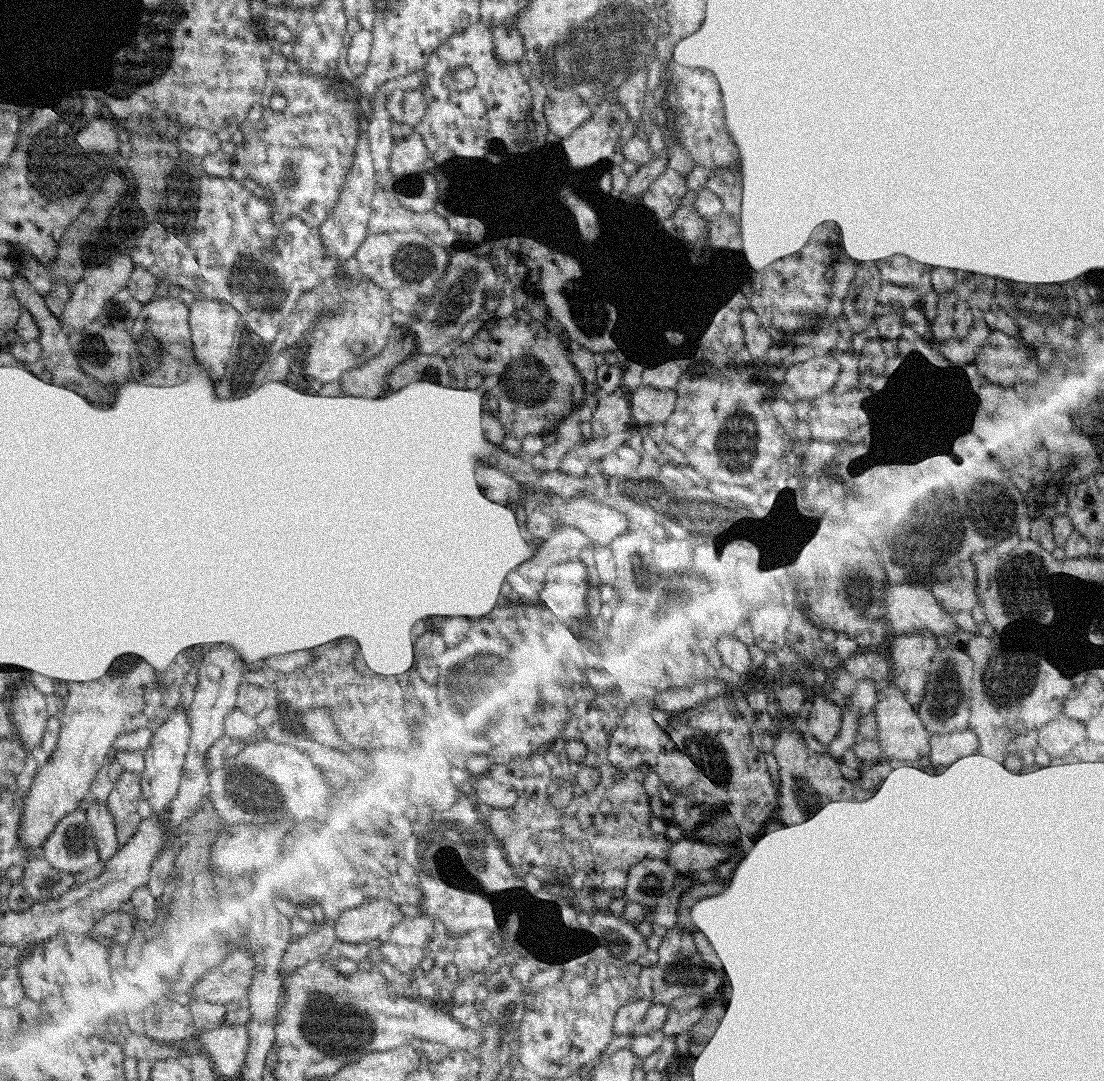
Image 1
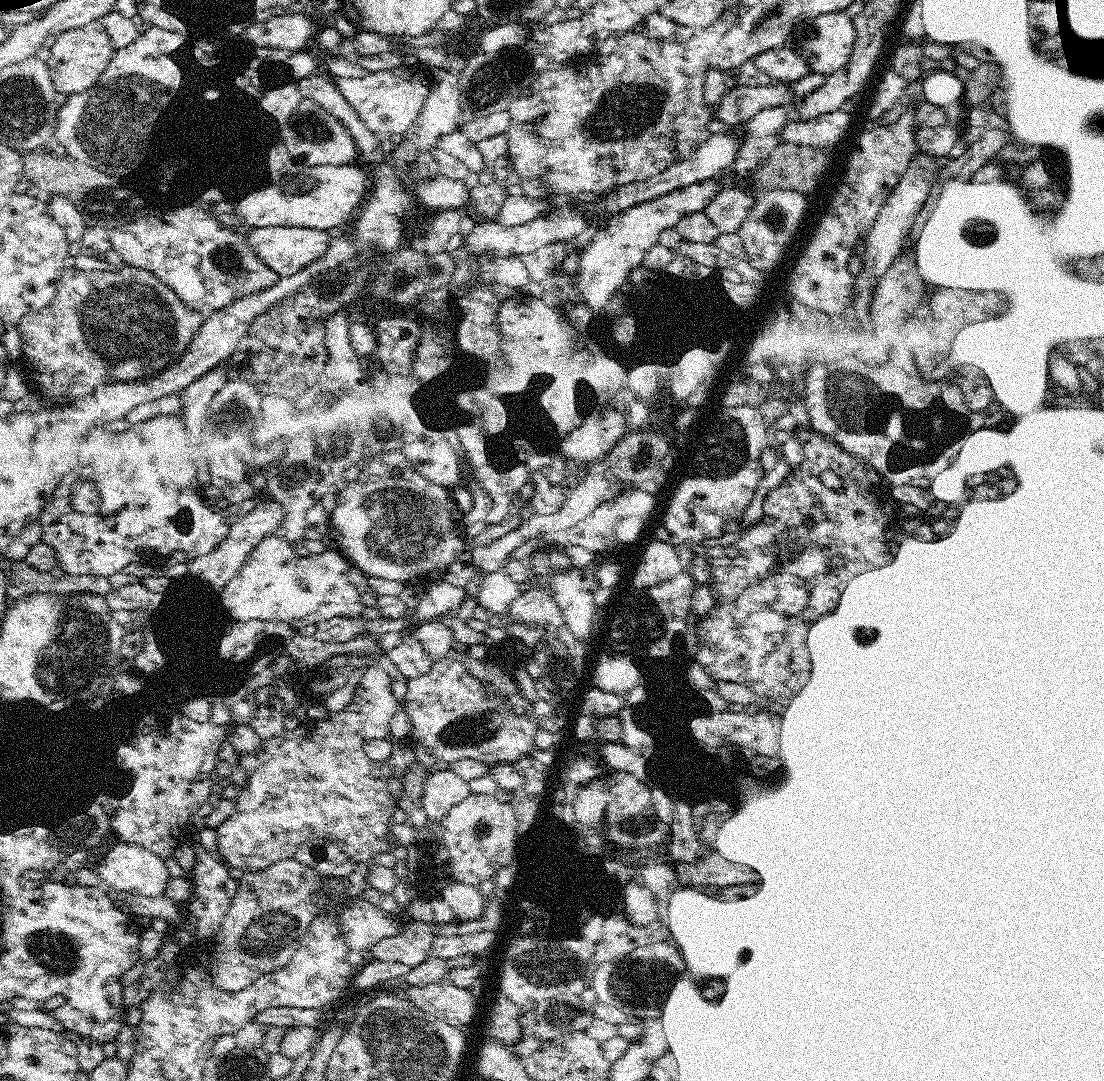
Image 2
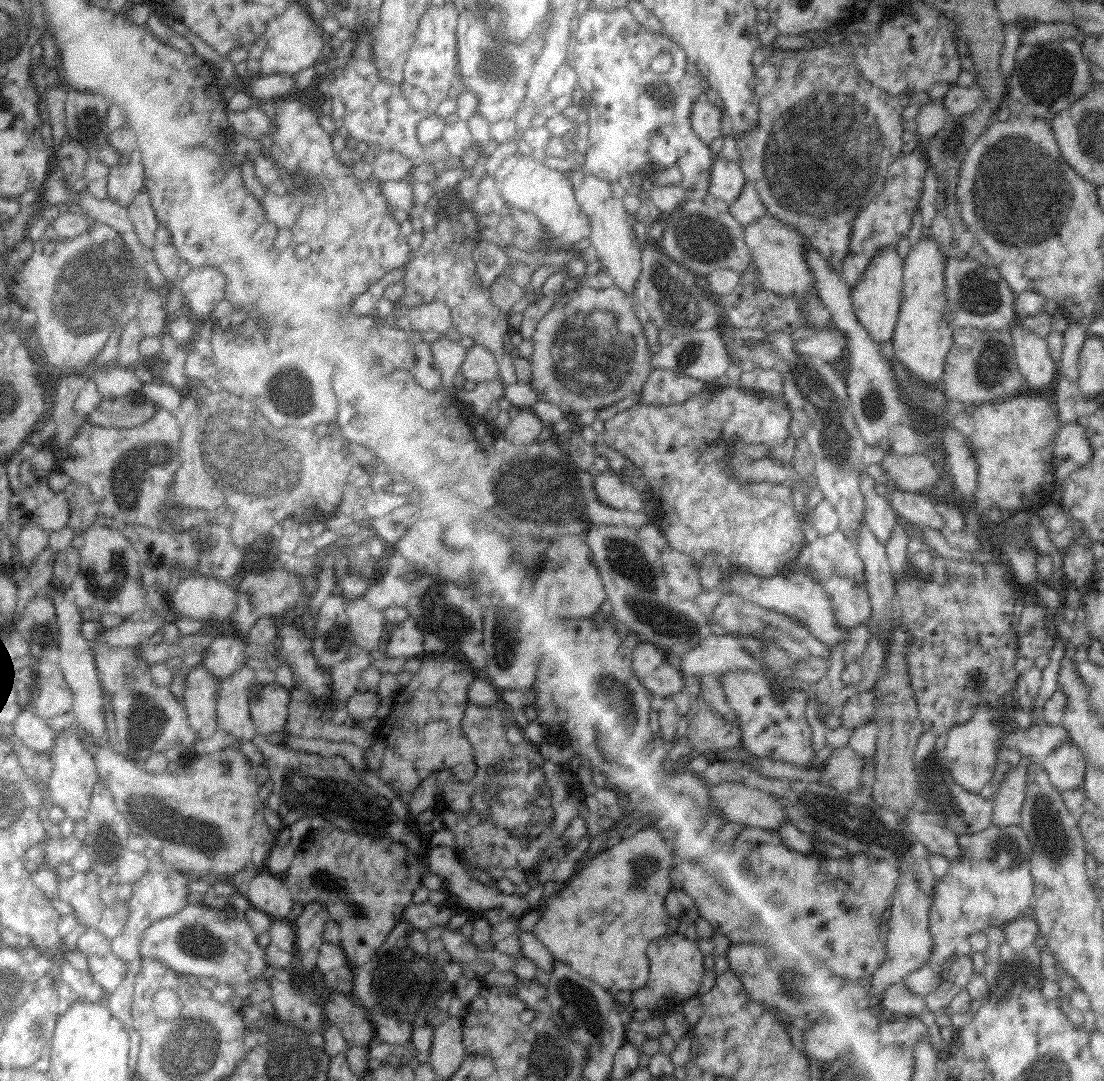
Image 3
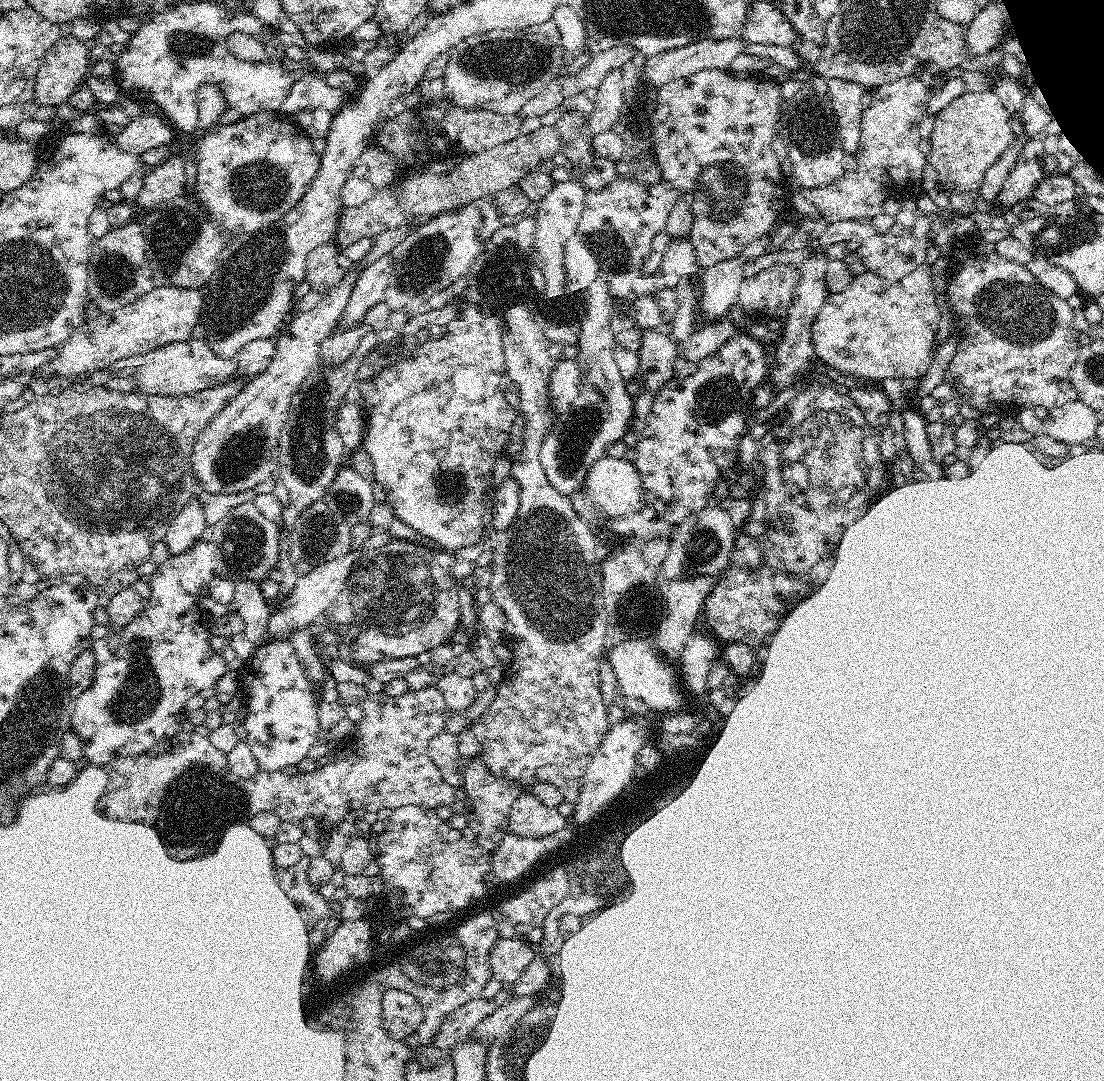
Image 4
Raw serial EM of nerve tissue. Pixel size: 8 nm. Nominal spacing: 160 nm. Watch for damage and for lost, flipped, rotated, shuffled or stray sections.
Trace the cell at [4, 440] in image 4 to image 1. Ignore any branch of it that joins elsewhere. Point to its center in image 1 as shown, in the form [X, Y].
[300, 156]

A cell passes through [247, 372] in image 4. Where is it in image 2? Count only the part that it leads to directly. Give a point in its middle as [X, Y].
[344, 369]

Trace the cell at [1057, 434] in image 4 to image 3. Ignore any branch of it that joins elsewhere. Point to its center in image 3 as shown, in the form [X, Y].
[448, 1055]

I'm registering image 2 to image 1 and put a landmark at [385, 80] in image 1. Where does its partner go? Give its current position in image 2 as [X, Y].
[48, 432]

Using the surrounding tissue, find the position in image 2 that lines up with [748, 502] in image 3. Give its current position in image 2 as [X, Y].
[498, 355]

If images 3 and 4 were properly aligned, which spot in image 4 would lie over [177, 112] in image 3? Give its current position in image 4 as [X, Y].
[358, 1035]

